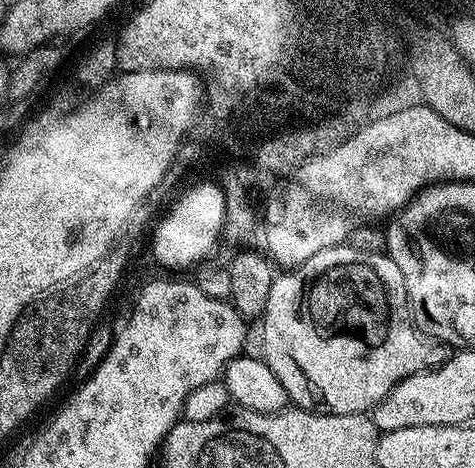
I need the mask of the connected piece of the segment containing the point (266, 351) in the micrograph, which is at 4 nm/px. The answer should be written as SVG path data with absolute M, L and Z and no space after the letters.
M349 245L329 247L316 253L316 257L308 257L308 261L304 261L298 267L283 270L275 278L272 289L268 293L268 305L260 320L260 326L262 326L261 358L268 365L268 369L272 369L272 373L276 373L276 381L280 381L280 385L284 385L287 400L293 406L303 407L306 411L316 411L320 415L361 415L369 412L400 381L418 375L422 371L441 367L448 358L447 344L441 343L438 339L431 339L428 335L423 335L415 327L414 318L410 316L410 302L406 296L404 273L400 273L396 261L392 261L389 255L379 253L374 249L363 249Z

